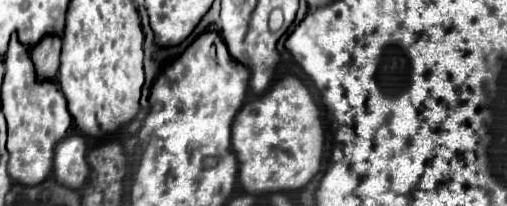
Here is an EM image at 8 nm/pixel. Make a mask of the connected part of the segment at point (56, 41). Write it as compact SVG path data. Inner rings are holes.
M44 35L40 43L36 43L30 51L32 61L36 65L36 73L42 79L54 79L60 67L60 49L62 37L60 35Z

